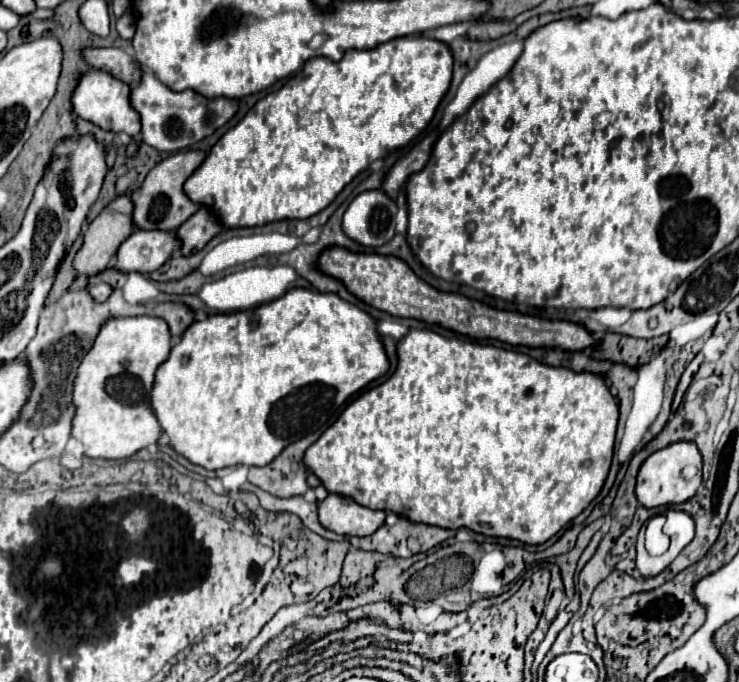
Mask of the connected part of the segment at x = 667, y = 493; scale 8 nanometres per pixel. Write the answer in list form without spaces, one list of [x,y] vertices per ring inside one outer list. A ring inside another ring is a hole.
[[[676,442],[676,444],[670,444],[662,450],[654,452],[640,466],[636,496],[638,496],[638,502],[646,508],[656,508],[656,506],[664,506],[664,504],[680,504],[696,494],[700,482],[702,482],[702,458],[700,458],[696,444],[694,442]],[[688,466],[698,470],[692,478],[686,478],[682,474],[682,470],[686,470]]]

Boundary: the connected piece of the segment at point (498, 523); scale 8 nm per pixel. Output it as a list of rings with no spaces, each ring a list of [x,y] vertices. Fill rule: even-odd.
[[[410,330],[398,342],[398,368],[380,386],[358,396],[340,418],[314,442],[304,456],[306,466],[322,480],[324,488],[334,494],[348,496],[358,504],[374,510],[408,514],[412,522],[422,522],[438,528],[470,528],[478,534],[492,538],[512,538],[524,544],[544,544],[550,540],[564,524],[574,520],[602,490],[614,454],[614,436],[618,424],[618,400],[610,394],[602,374],[574,372],[564,366],[548,366],[534,360],[528,354],[496,348],[492,344],[478,344],[472,340],[446,338],[434,330]]]

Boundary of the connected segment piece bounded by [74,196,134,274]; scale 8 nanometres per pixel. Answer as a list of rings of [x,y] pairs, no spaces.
[[[118,196],[118,200],[112,200],[92,222],[88,232],[84,234],[84,246],[74,258],[74,268],[78,274],[98,274],[108,268],[108,264],[114,260],[120,244],[132,234],[134,222],[132,222],[134,202],[130,196]]]

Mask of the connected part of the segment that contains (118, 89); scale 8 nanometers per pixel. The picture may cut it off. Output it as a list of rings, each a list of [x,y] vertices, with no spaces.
[[[92,70],[80,78],[80,84],[74,90],[72,96],[72,108],[74,114],[94,122],[96,126],[110,130],[110,132],[126,132],[128,136],[138,136],[138,112],[130,108],[130,86],[122,84],[120,80],[114,80],[108,72],[102,70]]]

